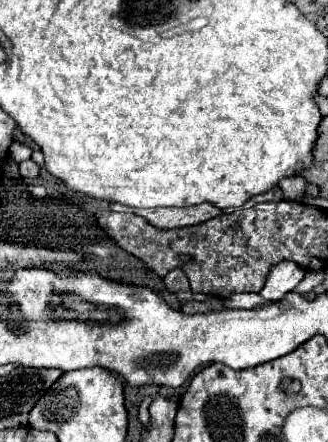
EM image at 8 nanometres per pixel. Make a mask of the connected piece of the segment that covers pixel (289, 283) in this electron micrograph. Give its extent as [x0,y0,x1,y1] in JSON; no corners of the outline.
[259,261,305,301]

